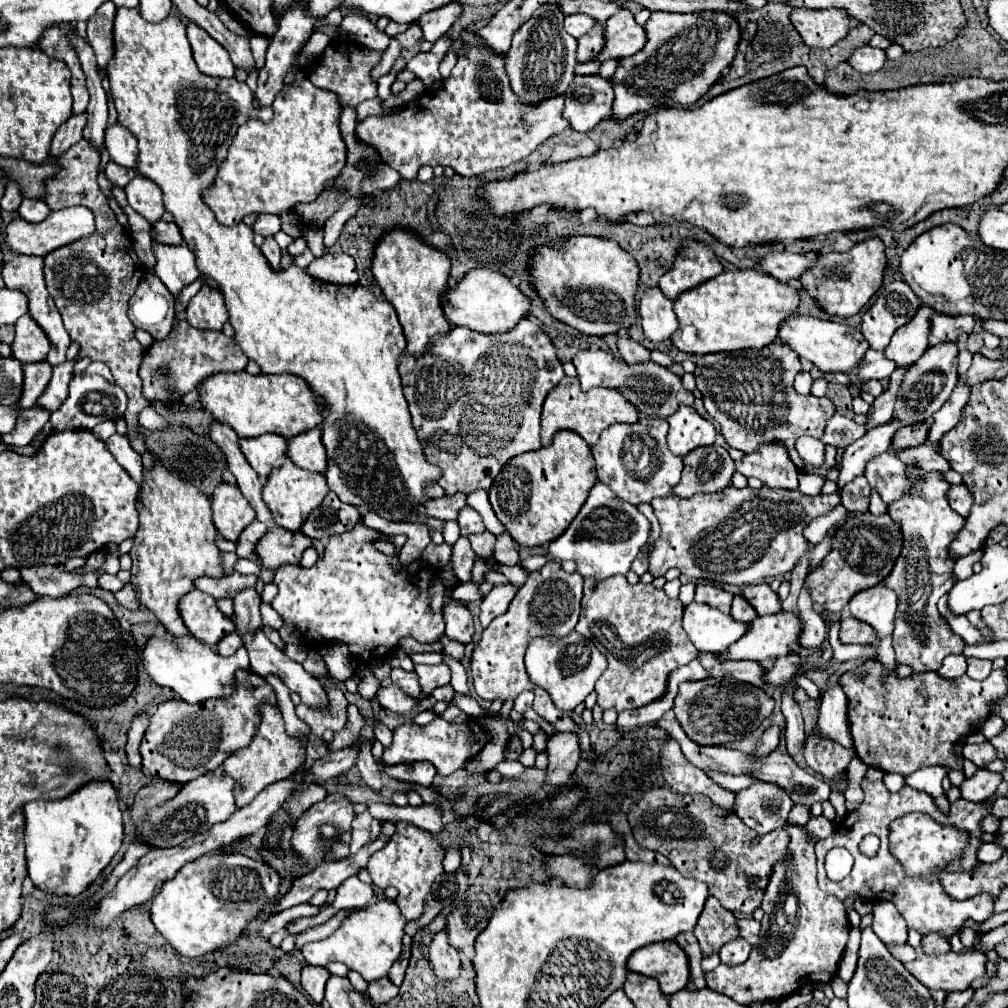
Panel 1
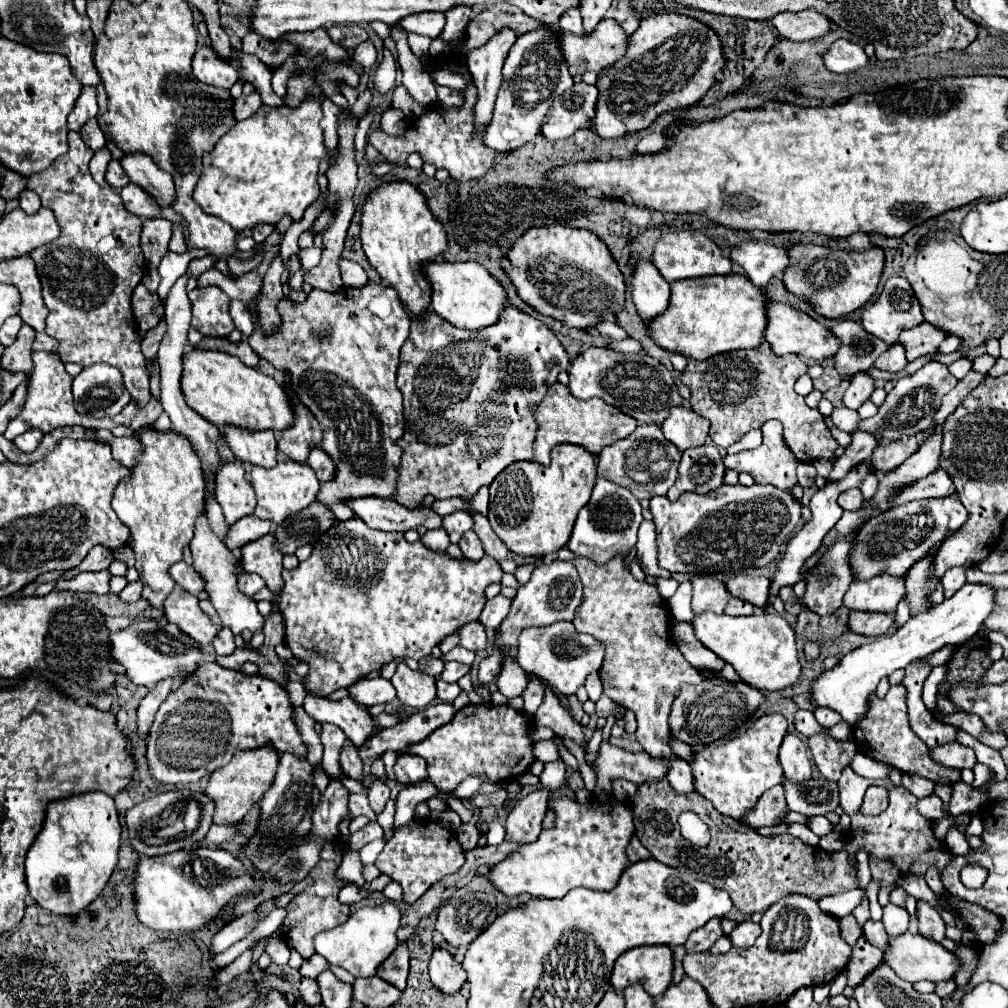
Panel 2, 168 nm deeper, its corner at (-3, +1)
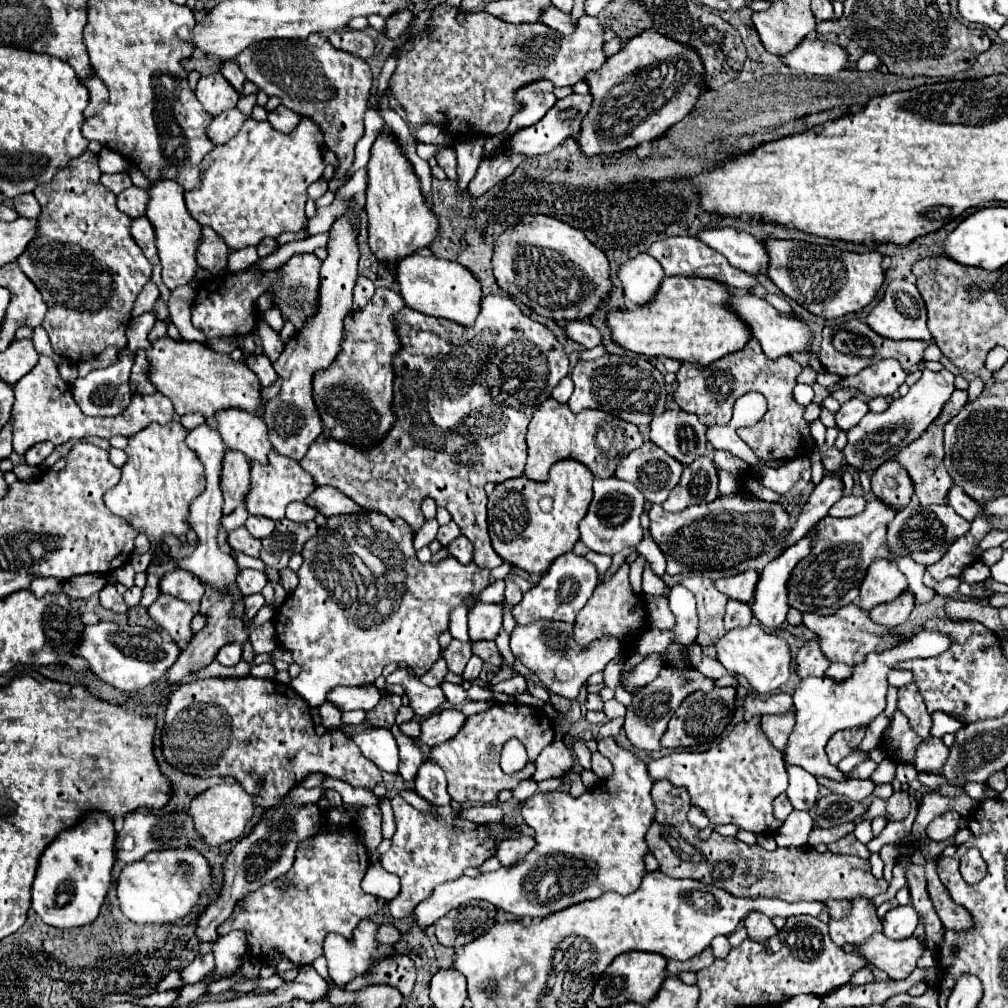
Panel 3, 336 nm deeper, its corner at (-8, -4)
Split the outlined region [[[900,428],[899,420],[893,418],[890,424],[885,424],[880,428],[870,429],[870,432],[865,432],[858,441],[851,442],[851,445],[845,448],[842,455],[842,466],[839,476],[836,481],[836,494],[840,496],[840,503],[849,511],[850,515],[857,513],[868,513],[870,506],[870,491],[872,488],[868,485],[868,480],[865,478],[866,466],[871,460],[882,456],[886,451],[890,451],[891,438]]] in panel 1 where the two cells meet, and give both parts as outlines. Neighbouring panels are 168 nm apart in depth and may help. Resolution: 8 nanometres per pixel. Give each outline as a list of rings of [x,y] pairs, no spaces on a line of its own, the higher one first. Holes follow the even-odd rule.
[[[893,418],[890,424],[880,428],[870,429],[858,441],[851,442],[842,455],[842,466],[836,481],[836,494],[840,494],[846,483],[854,481],[856,477],[864,476],[867,464],[876,457],[890,451],[891,438],[900,428],[899,420]]]
[[[859,476],[849,483],[846,483],[840,491],[840,503],[849,511],[850,515],[857,513],[868,513],[870,506],[870,491],[865,476]]]

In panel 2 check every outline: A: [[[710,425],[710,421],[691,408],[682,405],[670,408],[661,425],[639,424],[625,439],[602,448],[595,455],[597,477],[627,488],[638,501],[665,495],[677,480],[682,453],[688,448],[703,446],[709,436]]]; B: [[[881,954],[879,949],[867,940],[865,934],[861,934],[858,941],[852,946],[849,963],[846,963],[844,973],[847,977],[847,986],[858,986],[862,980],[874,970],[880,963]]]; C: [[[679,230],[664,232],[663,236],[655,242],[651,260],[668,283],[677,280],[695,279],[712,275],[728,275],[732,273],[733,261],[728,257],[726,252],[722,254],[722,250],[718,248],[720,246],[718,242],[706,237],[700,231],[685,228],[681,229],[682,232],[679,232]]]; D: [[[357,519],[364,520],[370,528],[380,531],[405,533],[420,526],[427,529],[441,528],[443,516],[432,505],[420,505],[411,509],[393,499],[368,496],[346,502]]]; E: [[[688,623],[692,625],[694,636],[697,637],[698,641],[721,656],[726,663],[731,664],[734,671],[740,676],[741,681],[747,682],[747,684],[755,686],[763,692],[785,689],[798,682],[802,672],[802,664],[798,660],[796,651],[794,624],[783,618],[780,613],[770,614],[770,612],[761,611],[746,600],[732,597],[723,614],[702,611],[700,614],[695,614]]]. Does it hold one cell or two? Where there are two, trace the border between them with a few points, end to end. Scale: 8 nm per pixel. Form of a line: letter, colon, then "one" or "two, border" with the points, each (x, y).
A: two, border (661, 425), (663, 435), (681, 453)
B: one
C: one
D: one
E: two, border (758, 610), (749, 615), (735, 616), (723, 614)

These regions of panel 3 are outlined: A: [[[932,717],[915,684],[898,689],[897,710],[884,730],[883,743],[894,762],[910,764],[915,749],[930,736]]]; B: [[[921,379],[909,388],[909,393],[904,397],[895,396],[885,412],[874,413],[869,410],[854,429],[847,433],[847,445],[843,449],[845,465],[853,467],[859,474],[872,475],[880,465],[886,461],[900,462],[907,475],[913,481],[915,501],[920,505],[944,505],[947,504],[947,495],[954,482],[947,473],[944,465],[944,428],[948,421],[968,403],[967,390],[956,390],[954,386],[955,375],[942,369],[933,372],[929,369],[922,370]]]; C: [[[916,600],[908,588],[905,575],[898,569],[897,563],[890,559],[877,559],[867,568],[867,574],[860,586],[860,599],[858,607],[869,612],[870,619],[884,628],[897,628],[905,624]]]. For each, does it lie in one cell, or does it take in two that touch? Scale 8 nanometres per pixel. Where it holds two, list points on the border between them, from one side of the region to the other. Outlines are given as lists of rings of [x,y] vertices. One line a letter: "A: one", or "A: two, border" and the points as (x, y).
A: two, border (897, 710), (906, 718), (909, 726), (922, 739)
B: two, border (955, 389), (944, 403), (940, 413), (913, 441), (901, 448), (892, 457), (893, 459)
C: two, border (907, 587), (899, 596), (885, 603), (877, 604), (869, 610)

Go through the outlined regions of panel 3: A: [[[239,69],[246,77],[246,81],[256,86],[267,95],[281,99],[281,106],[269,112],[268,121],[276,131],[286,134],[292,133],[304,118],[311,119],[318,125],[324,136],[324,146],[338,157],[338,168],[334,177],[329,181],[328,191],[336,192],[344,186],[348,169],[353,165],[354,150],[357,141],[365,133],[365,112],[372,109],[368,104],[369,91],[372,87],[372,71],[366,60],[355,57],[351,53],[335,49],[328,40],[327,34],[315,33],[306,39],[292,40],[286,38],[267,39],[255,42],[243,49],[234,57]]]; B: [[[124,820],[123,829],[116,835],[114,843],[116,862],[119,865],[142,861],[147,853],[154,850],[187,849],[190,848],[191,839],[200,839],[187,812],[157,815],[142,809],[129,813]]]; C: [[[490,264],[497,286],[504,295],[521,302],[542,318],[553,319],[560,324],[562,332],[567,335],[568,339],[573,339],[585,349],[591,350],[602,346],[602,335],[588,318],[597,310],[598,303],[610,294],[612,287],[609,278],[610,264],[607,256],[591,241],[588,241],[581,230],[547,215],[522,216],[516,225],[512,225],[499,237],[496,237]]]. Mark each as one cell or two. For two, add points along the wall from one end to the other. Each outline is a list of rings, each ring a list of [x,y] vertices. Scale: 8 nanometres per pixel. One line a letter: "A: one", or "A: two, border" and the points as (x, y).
A: two, border (281, 106), (290, 108), (304, 117)
B: one
C: two, border (587, 320), (562, 320), (559, 323)

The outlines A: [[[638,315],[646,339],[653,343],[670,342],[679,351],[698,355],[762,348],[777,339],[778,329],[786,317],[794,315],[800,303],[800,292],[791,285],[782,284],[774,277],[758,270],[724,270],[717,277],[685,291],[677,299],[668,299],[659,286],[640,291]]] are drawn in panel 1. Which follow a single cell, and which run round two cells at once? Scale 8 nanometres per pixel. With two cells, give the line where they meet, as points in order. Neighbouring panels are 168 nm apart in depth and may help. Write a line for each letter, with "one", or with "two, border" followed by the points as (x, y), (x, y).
A: two, border (674, 300), (673, 310), (677, 326), (670, 334), (669, 341)

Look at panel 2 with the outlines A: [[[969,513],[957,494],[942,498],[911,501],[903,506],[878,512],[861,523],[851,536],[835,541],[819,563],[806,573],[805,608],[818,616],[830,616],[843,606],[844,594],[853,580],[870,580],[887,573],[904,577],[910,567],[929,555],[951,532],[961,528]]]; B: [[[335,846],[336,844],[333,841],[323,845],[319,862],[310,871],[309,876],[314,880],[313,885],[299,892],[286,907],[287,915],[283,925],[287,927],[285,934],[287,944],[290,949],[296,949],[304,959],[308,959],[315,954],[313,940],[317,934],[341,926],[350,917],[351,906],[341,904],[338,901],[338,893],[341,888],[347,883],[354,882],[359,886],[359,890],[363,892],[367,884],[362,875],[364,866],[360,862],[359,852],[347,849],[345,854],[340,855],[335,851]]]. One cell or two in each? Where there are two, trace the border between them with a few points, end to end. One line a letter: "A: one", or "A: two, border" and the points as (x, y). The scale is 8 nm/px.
A: two, border (855, 531), (850, 539), (848, 551), (849, 568), (854, 579)
B: two, border (343, 855), (334, 875), (340, 880), (347, 882)

